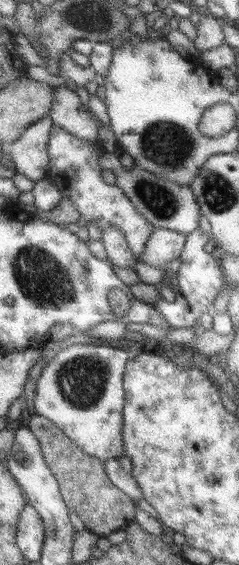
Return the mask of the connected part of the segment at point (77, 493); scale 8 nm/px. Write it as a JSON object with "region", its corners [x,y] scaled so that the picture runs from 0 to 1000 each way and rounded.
{"region":[[[121,735],[105,745],[117,759],[159,777],[176,809],[251,858],[285,904],[310,904],[351,933],[410,950],[444,950],[469,940],[519,936],[561,917],[561,890],[444,842],[435,821],[402,809],[351,802],[251,758],[172,735]]]}

